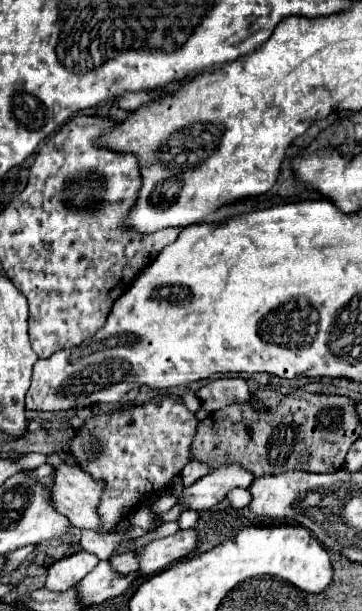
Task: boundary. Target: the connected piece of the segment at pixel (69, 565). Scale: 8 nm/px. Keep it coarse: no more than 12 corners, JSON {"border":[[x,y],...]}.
{"border":[[88,551],[68,555],[48,567],[44,587],[66,591],[96,565]]}

